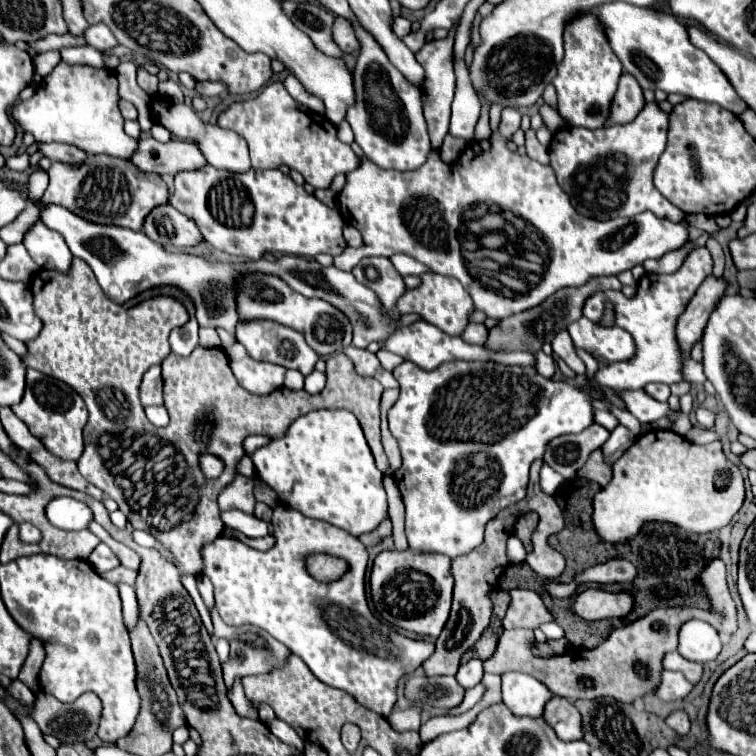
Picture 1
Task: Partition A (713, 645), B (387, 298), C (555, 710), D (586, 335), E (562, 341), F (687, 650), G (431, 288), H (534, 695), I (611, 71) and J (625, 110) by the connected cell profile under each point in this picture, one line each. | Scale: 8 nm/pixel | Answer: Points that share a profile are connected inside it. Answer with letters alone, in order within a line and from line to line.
A F
B
C
D
E
G
H
I
J

